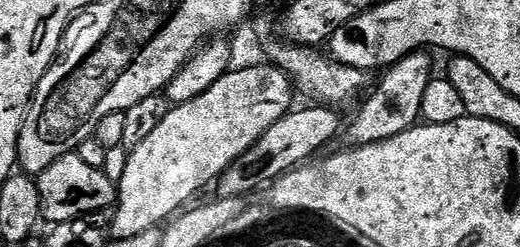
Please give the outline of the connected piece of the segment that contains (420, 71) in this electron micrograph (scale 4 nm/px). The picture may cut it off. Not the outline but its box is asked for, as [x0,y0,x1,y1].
[344,50,433,146]

